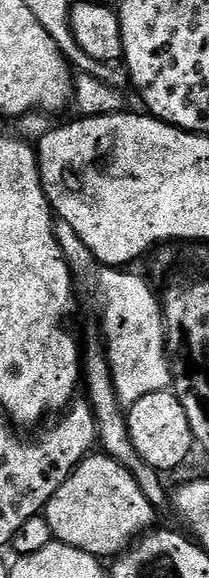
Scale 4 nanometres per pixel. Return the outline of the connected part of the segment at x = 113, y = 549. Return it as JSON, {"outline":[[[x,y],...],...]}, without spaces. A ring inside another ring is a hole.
{"outline":[[[104,454],[86,456],[67,482],[55,490],[43,515],[51,526],[54,541],[98,558],[116,558],[128,552],[134,541],[146,535],[159,519],[157,509],[147,502],[147,494],[139,490],[139,482],[118,460]]]}

